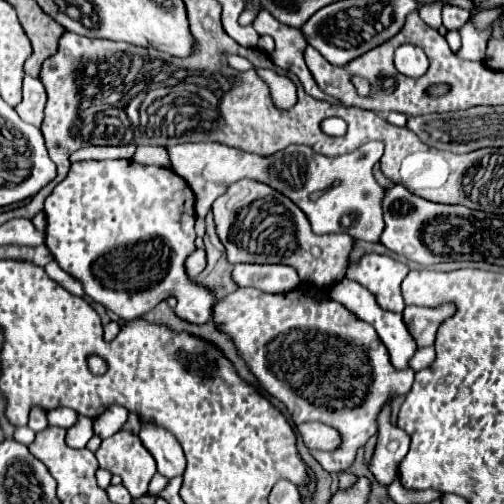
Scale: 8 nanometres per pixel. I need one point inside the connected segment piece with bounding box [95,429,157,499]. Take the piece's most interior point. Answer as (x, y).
(123, 454)

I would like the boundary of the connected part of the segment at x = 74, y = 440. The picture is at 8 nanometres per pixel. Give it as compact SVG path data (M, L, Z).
M79 417L77 423L67 429L67 445L73 449L83 449L93 435L95 435L93 433L93 419Z

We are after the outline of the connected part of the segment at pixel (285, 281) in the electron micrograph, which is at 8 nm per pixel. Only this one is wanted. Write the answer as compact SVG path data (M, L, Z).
M235 265L231 279L237 287L255 287L267 293L285 293L299 285L295 269L287 265Z

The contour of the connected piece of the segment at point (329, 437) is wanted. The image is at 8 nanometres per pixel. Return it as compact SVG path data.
M303 423L299 425L299 433L303 437L303 443L309 449L321 449L321 451L333 451L341 445L341 437L335 429L323 423Z

